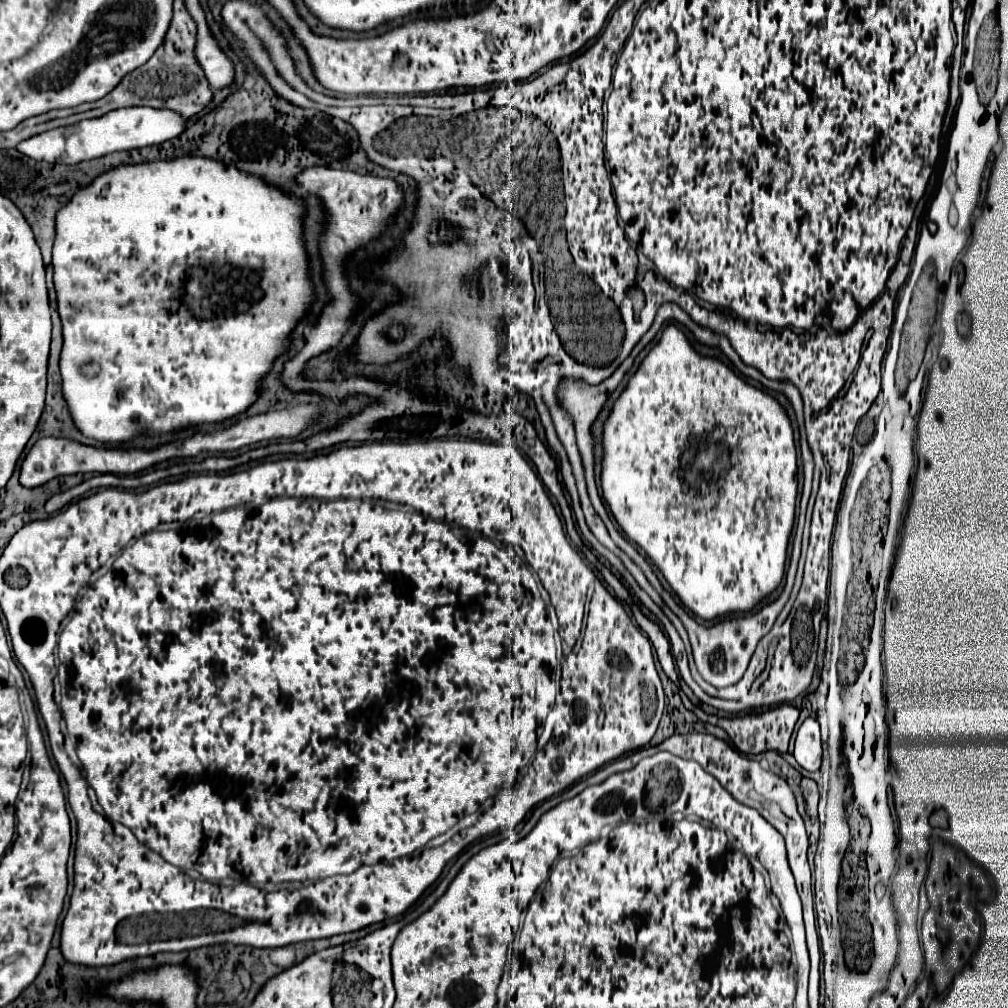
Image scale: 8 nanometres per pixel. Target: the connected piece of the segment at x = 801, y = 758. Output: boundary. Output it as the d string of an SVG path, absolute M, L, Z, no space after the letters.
M806 718L802 722L798 736L796 736L794 758L808 772L816 772L820 768L820 764L822 764L822 742L820 742L820 726L814 718Z

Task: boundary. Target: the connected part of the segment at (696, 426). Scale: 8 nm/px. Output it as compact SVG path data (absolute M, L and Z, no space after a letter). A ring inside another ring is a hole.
M674 324L666 326L662 332L660 342L650 350L646 360L640 364L638 372L630 376L628 388L620 394L620 398L614 404L614 410L604 426L604 466L602 466L602 492L604 500L622 528L622 532L638 544L646 556L658 566L670 588L676 592L680 602L692 610L696 616L702 620L714 620L724 614L734 614L734 612L748 612L752 610L764 596L768 596L772 590L778 588L778 584L784 578L784 562L786 562L786 550L788 550L788 538L794 526L794 510L796 510L796 494L798 494L798 456L796 456L796 446L794 446L794 434L790 420L784 412L784 408L774 400L774 398L764 389L752 388L742 376L736 376L728 366L724 366L718 360L712 358L702 358L700 354L694 352L682 330ZM695 442L703 444L716 444L716 462L722 466L720 474L714 476L708 470L703 469L704 477L698 478L698 488L690 488L685 482L685 472L680 461L685 452L689 452L688 465L692 465L691 448L695 447Z

